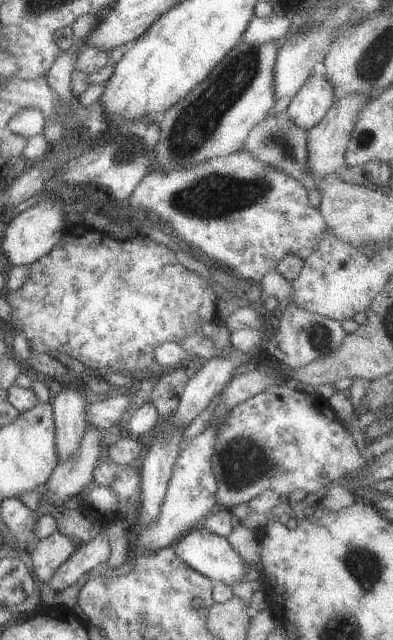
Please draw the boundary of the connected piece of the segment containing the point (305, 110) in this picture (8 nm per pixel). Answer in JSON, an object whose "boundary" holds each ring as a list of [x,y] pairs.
{"boundary":[[[310,74],[306,82],[300,86],[300,90],[292,96],[286,116],[302,130],[310,130],[314,124],[318,124],[334,100],[334,86],[324,74]]]}

